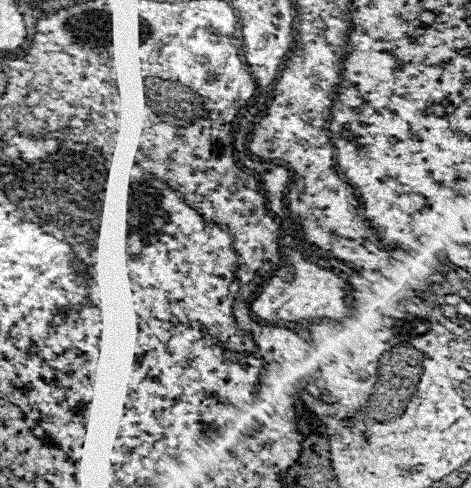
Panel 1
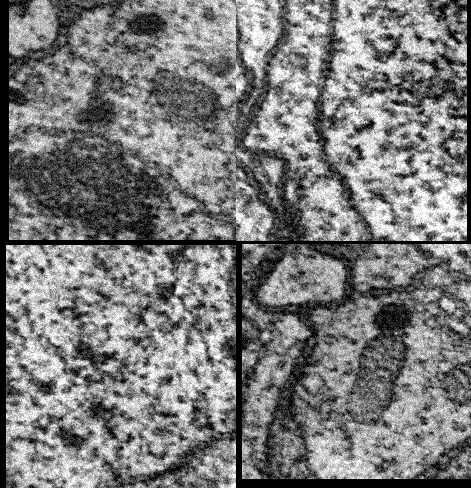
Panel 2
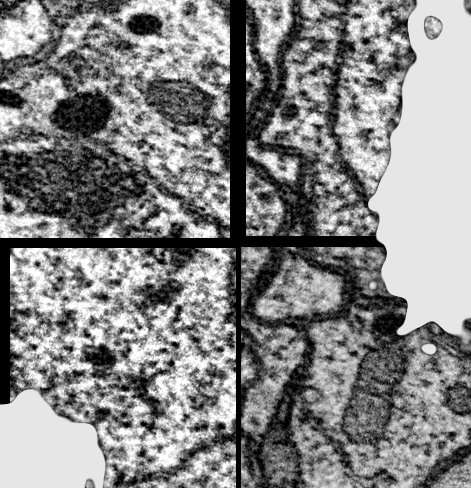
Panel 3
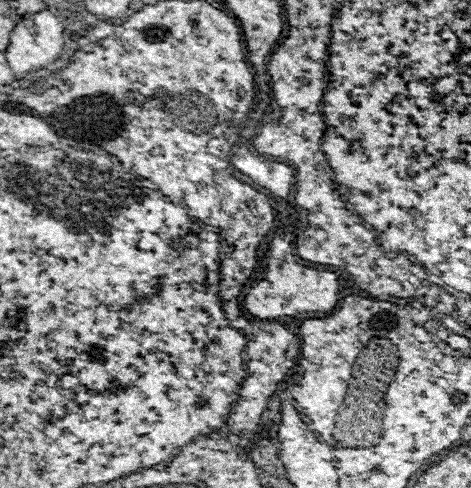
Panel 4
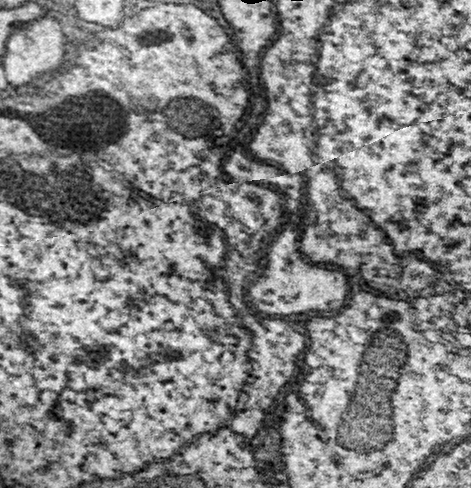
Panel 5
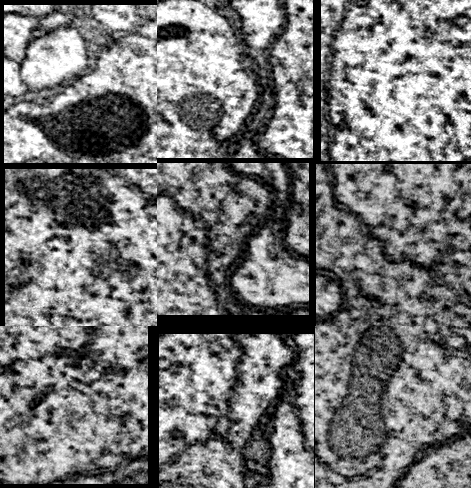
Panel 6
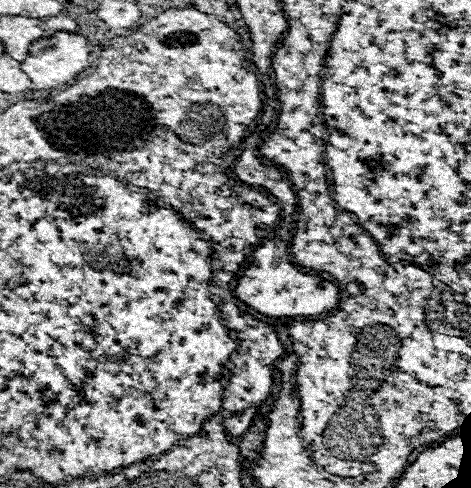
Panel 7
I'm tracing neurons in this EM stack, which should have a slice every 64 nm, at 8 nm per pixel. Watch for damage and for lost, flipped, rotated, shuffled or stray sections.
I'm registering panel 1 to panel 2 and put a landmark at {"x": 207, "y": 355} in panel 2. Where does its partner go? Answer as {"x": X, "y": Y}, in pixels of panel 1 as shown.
{"x": 210, "y": 360}

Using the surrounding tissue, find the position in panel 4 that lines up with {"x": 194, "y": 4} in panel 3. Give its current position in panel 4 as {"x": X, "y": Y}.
{"x": 200, "y": 11}

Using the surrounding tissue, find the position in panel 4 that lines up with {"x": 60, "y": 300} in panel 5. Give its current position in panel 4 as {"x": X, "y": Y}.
{"x": 51, "y": 303}

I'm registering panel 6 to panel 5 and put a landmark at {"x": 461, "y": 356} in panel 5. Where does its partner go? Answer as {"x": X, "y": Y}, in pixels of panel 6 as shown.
{"x": 453, "y": 358}

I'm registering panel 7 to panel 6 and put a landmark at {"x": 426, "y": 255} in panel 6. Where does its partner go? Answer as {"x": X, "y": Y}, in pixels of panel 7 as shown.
{"x": 424, "y": 254}

